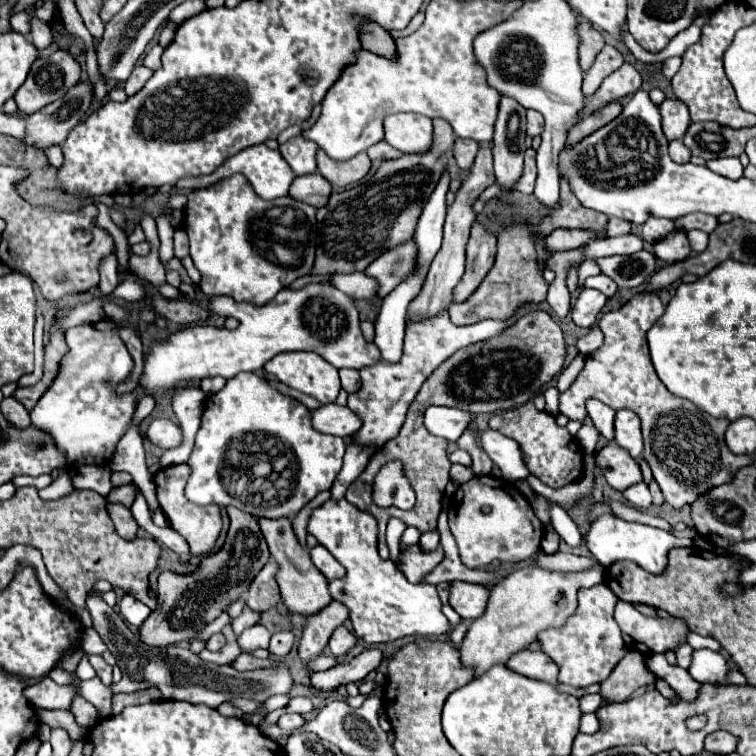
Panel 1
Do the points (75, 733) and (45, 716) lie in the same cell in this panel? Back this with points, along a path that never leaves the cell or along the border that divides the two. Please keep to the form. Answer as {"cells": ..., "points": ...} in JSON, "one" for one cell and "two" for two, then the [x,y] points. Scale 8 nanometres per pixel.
{"cells":"one","points":[[74,730]]}

